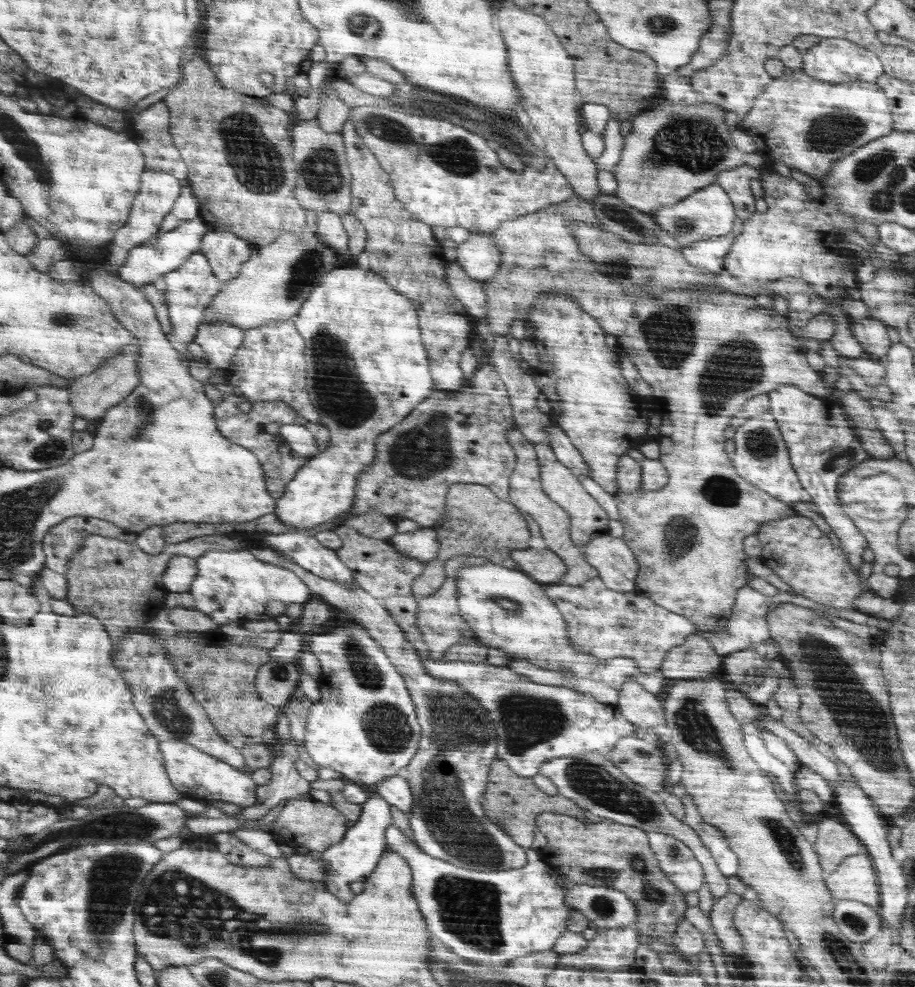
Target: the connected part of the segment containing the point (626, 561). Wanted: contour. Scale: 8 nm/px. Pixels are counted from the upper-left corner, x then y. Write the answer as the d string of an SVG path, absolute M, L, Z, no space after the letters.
M601 534L583 547L585 559L597 569L607 586L618 592L634 590L638 564L634 560L635 554L622 538Z

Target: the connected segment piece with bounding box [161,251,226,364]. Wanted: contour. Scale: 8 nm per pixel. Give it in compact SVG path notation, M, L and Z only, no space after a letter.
M204 251L193 254L184 266L174 272L166 273L161 281L167 294L170 316L174 325L174 331L168 337L170 337L174 348L184 355L188 364L194 361L188 346L196 343L196 337L200 332L200 325L206 311L219 295L225 283L225 280L216 276L214 267Z

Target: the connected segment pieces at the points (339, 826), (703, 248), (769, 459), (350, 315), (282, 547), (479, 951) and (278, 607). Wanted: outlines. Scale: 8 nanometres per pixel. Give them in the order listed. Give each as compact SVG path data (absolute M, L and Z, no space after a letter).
M314 798L309 799L290 799L282 808L281 812L274 821L272 828L267 830L258 825L256 821L246 821L241 826L244 830L257 830L266 834L272 835L272 838L280 844L290 845L292 848L307 847L311 853L320 854L326 851L329 847L333 847L336 844L342 842L345 839L346 830L346 818L344 814L338 812L337 808L334 808L328 803L322 803L316 801Z
M737 218L733 224L733 230L728 235L700 240L700 242L686 245L681 251L692 266L706 268L716 274L724 268L724 259L732 250L733 243L743 231L743 227L744 221Z
M770 409L764 414L737 423L736 433L732 438L735 444L734 453L731 454L732 467L746 482L782 502L793 504L798 501L810 501L809 493L796 478L797 472L792 470L793 464L790 464L788 458L789 449L778 427Z
M355 262L348 263L346 266L340 266L333 271L330 271L328 275L322 279L322 282L314 287L311 295L308 299L302 303L302 312L294 317L294 324L297 328L297 332L304 338L306 342L306 350L304 350L305 366L307 369L306 390L310 398L310 403L314 406L316 413L320 417L320 424L326 425L331 432L331 440L329 446L324 450L316 453L314 456L304 459L305 466L302 466L301 471L297 473L294 480L288 484L284 494L277 499L276 510L274 514L278 517L278 520L289 524L294 528L315 528L315 526L321 526L326 522L330 522L337 518L337 516L350 511L353 508L353 504L356 502L356 488L358 485L358 476L362 472L366 472L370 465L373 465L375 459L375 440L379 434L390 430L390 427L396 427L405 416L411 415L414 408L418 408L418 405L426 401L433 391L436 389L435 384L430 376L430 368L428 368L428 352L426 348L422 346L422 340L420 340L420 330L418 330L418 316L416 316L416 310L408 300L407 296L402 296L400 289L394 288L382 276L374 274L372 269L359 267Z
M282 532L280 534L263 534L259 540L262 546L271 546L279 552L287 554L291 560L306 570L326 577L326 580L355 583L353 572L337 555L334 549L326 548L311 534L298 532Z
M394 824L386 829L386 848L398 852L413 870L412 892L418 900L419 908L425 917L428 930L439 943L454 948L458 956L486 968L504 968L508 962L552 950L554 943L567 930L573 908L564 903L566 884L560 882L561 872L538 858L536 851L530 852L529 863L522 868L501 871L480 871L460 868L448 861L430 857L424 853L412 838L404 835Z
M248 549L210 551L198 564L198 576L190 591L197 600L196 610L211 618L212 627L277 619L285 615L288 604L306 603L311 598L310 588L296 573L258 560Z

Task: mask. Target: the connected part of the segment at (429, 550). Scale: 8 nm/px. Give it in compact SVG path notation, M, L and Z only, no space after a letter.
M421 527L412 533L397 533L389 542L398 552L420 561L423 566L440 555L440 542L433 527Z

